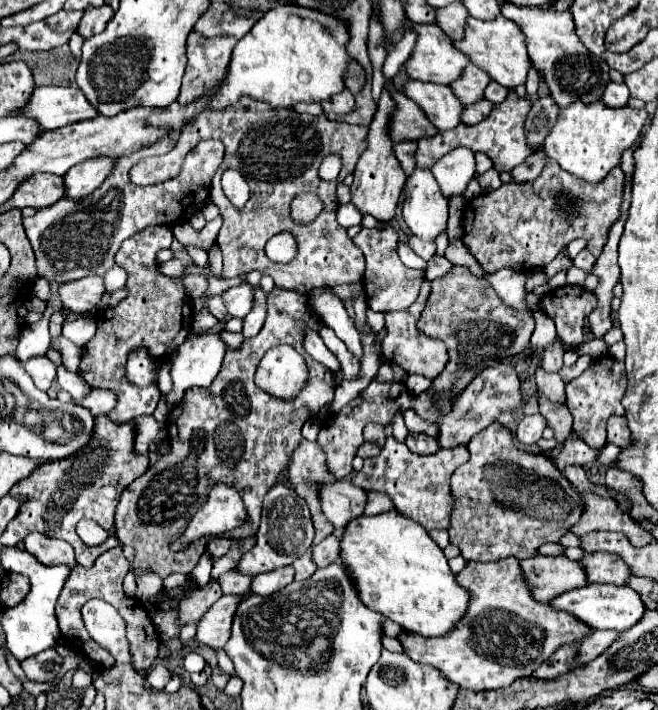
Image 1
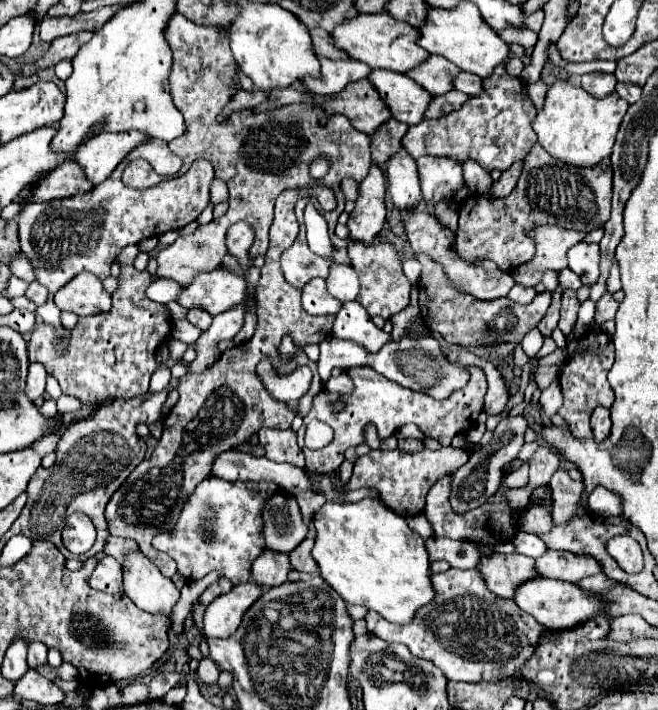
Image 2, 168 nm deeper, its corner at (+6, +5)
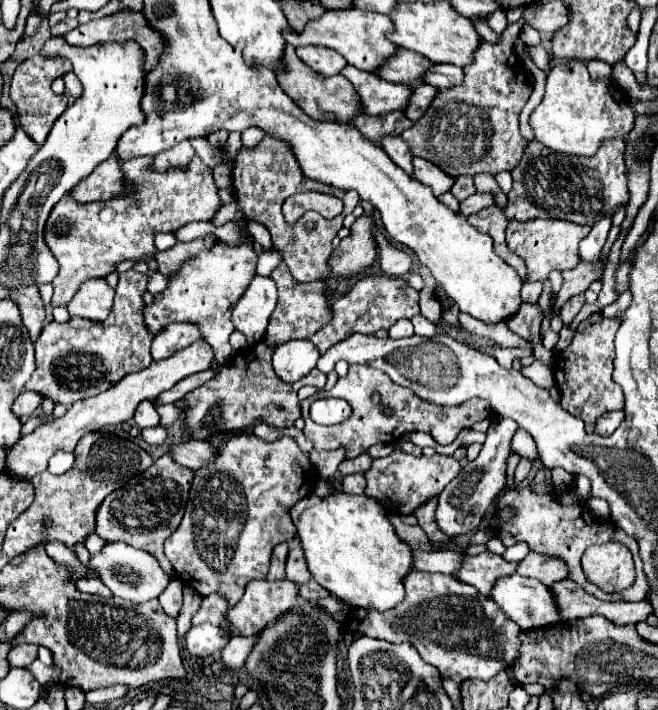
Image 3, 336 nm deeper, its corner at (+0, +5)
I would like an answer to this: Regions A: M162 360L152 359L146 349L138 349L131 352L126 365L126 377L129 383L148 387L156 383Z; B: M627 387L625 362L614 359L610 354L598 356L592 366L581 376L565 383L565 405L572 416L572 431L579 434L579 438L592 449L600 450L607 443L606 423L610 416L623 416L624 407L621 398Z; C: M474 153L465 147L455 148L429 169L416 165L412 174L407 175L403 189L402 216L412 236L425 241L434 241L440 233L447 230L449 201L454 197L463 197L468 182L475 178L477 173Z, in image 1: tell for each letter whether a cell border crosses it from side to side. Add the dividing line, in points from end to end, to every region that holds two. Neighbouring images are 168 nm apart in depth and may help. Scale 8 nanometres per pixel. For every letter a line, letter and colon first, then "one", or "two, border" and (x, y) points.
A: one
B: one
C: two, border (430, 169), (439, 192), (448, 201)

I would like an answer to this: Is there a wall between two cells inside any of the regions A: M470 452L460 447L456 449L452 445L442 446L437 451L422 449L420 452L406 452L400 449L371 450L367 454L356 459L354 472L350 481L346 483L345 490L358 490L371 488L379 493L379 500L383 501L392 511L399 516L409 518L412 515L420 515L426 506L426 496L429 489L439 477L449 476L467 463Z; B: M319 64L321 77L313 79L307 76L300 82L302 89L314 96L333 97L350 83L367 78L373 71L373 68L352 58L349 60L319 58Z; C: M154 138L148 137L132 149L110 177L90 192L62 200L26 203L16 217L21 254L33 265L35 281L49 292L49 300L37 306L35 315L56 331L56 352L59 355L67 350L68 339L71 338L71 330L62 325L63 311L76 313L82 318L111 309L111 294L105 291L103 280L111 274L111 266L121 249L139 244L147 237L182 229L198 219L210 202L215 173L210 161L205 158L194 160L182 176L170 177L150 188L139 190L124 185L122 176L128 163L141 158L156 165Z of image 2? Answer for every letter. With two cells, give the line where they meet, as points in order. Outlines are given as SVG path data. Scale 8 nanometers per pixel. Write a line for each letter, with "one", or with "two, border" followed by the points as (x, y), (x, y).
A: one
B: one
C: two, border (102, 280), (92, 272), (79, 272), (52, 296), (52, 300), (63, 310)

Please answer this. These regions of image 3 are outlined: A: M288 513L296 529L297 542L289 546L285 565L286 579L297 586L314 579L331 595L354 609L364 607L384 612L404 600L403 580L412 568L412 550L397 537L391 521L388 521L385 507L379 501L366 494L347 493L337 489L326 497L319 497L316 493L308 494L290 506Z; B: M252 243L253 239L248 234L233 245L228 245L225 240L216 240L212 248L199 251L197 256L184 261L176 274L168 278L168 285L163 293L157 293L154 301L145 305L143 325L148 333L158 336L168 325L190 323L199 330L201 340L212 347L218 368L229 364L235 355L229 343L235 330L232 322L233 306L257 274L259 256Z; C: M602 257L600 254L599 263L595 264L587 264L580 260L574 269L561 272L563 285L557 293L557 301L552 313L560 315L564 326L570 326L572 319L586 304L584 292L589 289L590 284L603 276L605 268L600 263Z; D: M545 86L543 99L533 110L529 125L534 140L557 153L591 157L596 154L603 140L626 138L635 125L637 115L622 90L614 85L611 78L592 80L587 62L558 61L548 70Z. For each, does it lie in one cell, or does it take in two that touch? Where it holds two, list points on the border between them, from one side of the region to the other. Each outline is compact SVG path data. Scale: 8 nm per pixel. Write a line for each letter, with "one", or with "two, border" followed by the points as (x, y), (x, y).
A: two, border (297, 541), (303, 552), (305, 565), (313, 578)
B: one
C: two, border (583, 293), (580, 292), (571, 296), (559, 308), (559, 313)
D: one

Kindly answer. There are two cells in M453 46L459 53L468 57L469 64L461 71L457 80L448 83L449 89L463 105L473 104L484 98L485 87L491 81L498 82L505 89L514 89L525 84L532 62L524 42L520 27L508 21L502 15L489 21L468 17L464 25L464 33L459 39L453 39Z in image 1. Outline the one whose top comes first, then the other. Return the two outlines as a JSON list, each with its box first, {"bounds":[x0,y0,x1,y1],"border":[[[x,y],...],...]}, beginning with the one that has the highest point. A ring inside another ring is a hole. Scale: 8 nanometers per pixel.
[{"bounds":[453,15,532,89],"border":[[[502,15],[489,21],[468,17],[464,25],[464,33],[459,39],[453,39],[453,46],[459,53],[468,57],[469,63],[483,70],[493,82],[504,86],[505,89],[514,89],[525,84],[529,67],[532,62],[524,42],[520,27],[508,21]]]},{"bounds":[448,63,491,105],"border":[[[469,63],[461,71],[457,80],[448,83],[449,89],[463,105],[473,104],[484,98],[485,87],[491,82],[488,75]]]}]

